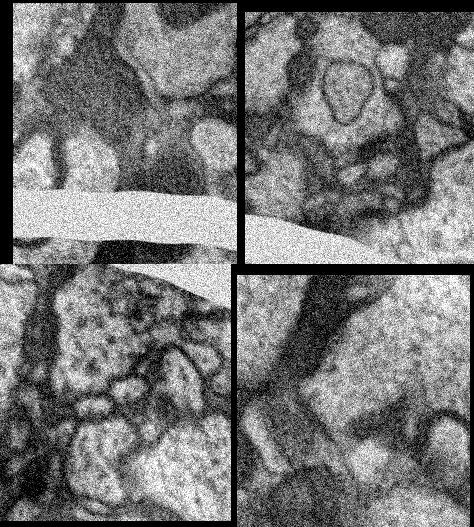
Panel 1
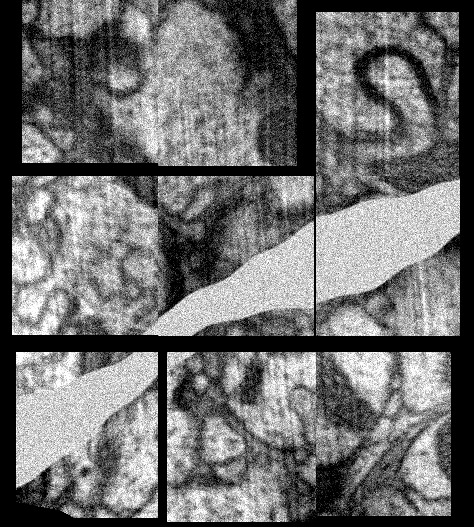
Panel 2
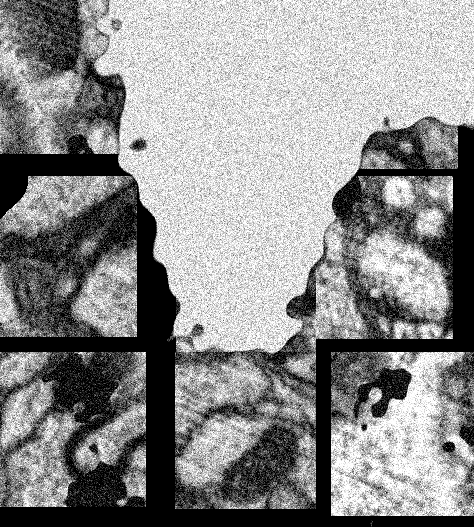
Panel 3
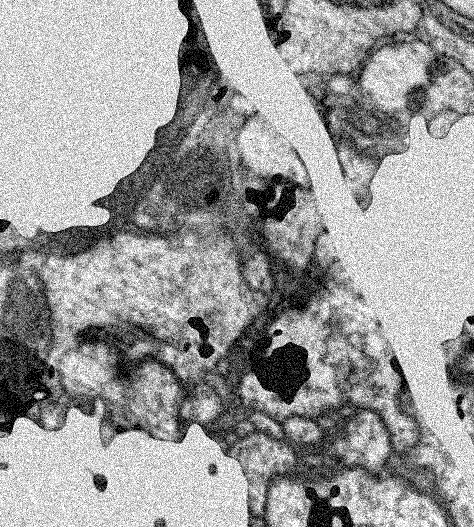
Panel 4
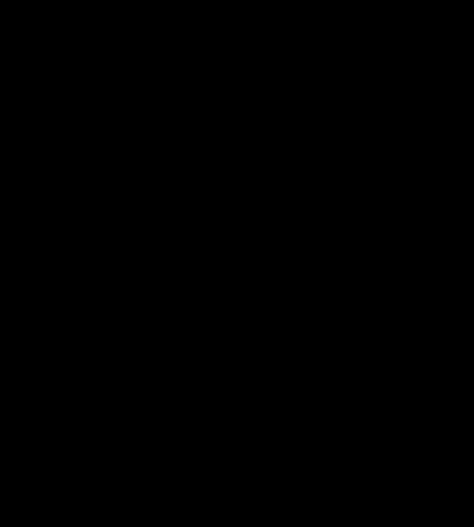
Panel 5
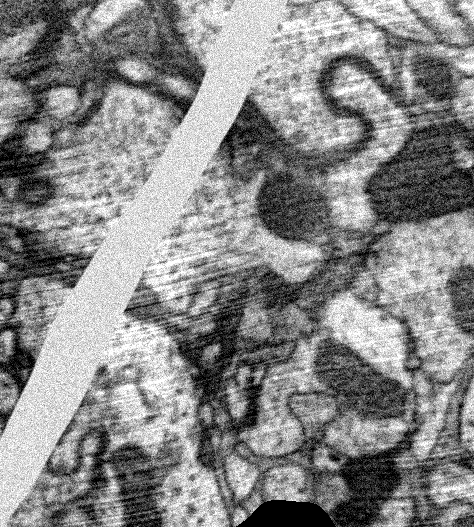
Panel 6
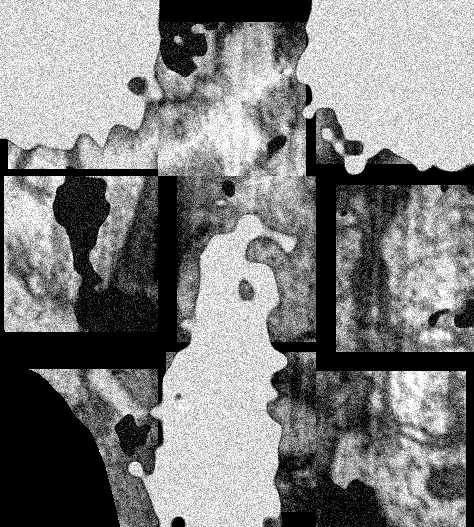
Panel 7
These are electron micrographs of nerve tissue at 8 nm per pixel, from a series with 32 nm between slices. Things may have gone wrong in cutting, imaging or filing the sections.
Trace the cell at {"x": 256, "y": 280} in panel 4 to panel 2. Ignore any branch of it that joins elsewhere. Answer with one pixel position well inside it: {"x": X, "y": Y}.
{"x": 203, "y": 199}

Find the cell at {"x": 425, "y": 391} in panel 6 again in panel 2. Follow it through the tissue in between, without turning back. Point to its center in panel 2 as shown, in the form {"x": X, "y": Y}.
{"x": 394, "y": 404}

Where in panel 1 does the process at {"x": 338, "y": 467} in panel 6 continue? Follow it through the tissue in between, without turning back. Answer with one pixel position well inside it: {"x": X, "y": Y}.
{"x": 394, "y": 60}

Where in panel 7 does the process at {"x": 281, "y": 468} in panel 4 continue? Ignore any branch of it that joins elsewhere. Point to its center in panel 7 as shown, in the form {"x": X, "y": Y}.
{"x": 418, "y": 393}

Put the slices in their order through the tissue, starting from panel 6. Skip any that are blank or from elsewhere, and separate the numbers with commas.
6, 3, 2, 7, 1, 4

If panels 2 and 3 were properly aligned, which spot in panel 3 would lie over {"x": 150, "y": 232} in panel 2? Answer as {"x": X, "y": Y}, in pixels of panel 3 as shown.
{"x": 181, "y": 346}

